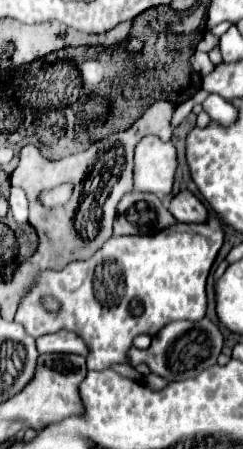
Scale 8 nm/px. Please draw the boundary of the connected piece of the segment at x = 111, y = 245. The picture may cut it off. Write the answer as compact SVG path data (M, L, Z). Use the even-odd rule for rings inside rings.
M210 217L202 225L176 223L174 227L160 231L158 235L106 239L104 247L90 259L68 263L68 267L64 267L62 271L44 271L32 285L28 295L22 299L16 313L16 323L20 323L24 331L34 339L48 333L58 333L62 329L76 333L88 347L86 363L92 371L104 371L112 365L130 365L128 351L134 337L152 337L170 321L198 321L206 315L206 277L216 259L216 253L222 247L222 241L224 233L214 217ZM42 297L54 297L60 307L56 311L44 309Z

